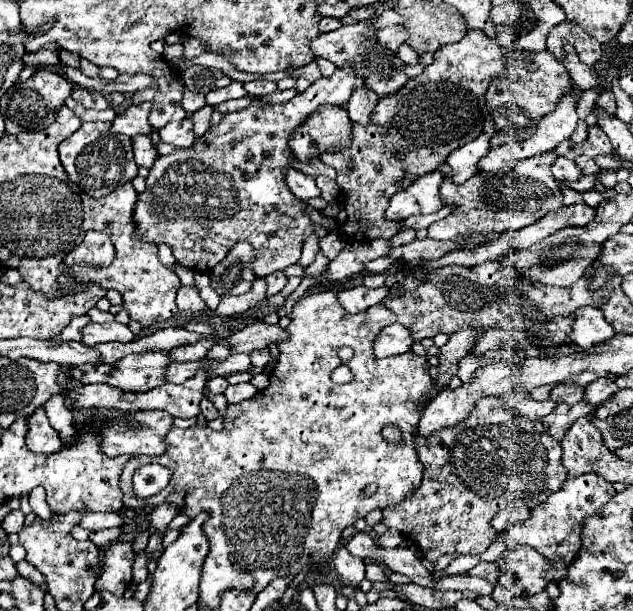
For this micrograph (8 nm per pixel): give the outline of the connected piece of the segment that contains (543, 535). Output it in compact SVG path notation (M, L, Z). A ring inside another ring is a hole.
M584 473L578 477L570 477L566 485L558 493L552 493L542 505L532 509L532 515L524 523L516 523L510 527L510 535L516 543L526 543L540 551L546 559L552 561L554 569L552 573L546 573L548 581L560 581L566 577L566 569L572 563L572 559L578 555L580 549L580 531L582 521L588 515L594 515L602 505L606 505L614 497L614 487L604 477L596 473Z

